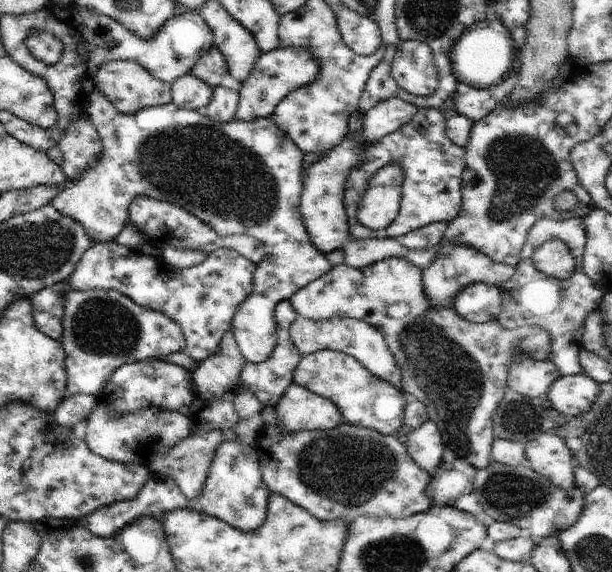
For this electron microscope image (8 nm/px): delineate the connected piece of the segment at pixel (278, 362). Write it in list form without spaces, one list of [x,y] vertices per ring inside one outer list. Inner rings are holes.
[[[283,300],[278,304],[278,339],[277,346],[273,349],[271,356],[266,358],[262,363],[251,363],[245,360],[241,374],[239,374],[239,384],[249,388],[251,394],[255,394],[257,400],[261,401],[264,407],[275,406],[291,383],[293,383],[294,372],[297,370],[297,365],[301,362],[302,354],[297,350],[297,347],[291,340],[289,328],[291,324],[298,317],[291,300]]]

